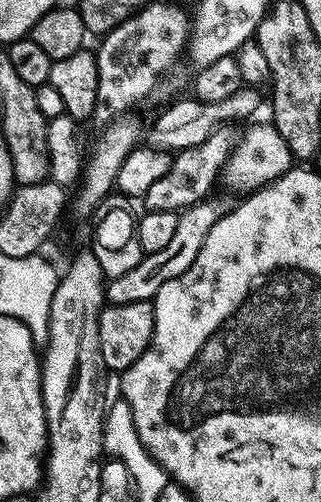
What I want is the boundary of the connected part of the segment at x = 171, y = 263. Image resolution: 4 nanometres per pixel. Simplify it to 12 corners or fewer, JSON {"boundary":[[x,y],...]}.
{"boundary":[[206,198],[179,213],[164,250],[105,287],[110,304],[152,300],[192,266],[214,223],[233,207]]}

